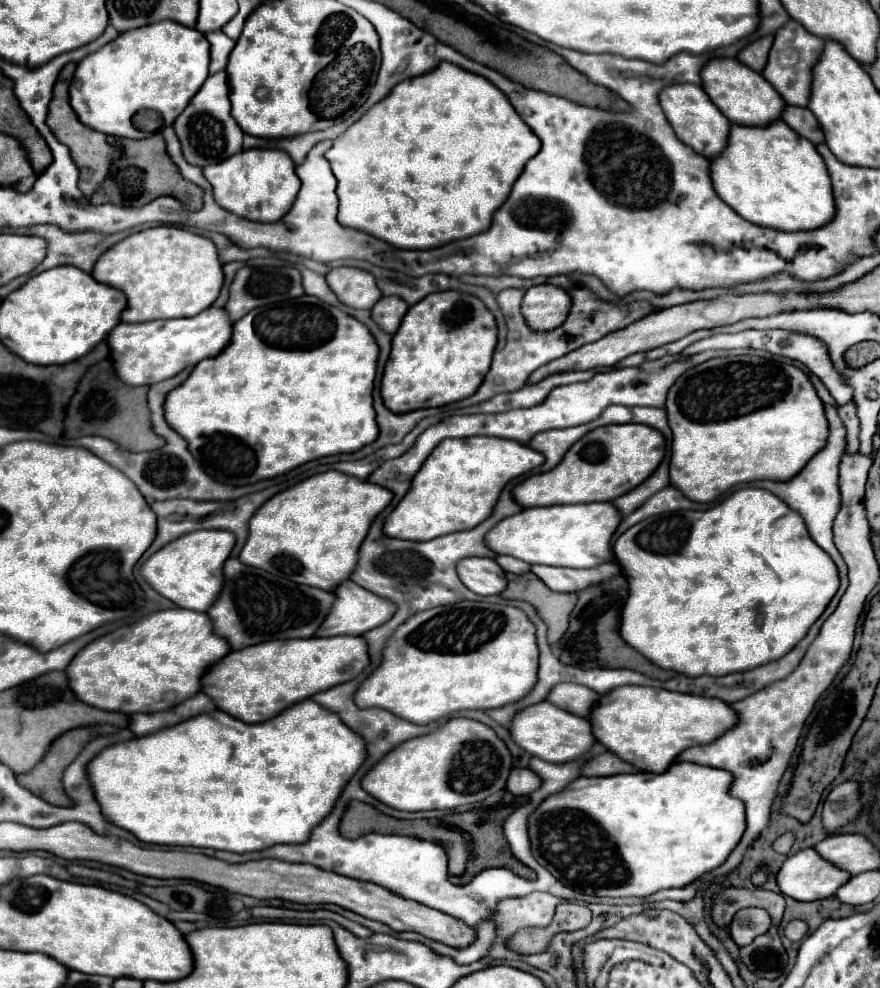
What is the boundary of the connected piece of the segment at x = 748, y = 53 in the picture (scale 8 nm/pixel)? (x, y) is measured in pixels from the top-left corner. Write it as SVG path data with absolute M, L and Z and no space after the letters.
M772 35L768 37L762 37L760 41L754 41L750 43L746 49L742 49L738 53L738 61L748 65L750 69L754 69L756 73L762 73L766 63L768 63L768 53L770 53L770 47L772 47Z

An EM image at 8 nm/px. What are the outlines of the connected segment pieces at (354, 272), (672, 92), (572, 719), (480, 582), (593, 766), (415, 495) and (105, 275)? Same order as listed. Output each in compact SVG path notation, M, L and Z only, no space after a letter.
M338 267L326 275L326 281L338 301L352 309L372 309L382 297L374 277L362 269Z
M690 83L670 85L660 93L660 105L662 105L670 125L674 127L676 135L686 145L690 145L696 153L704 155L706 159L714 159L726 149L728 137L730 137L730 123L728 123L728 119L724 119L724 115L720 115L720 109L708 99L708 95L702 91L702 87L690 85Z
M548 701L522 709L514 717L510 733L512 733L512 739L524 751L548 763L570 763L572 759L578 759L584 753L588 753L596 743L596 737L592 733L592 725L588 719L580 719L578 715L568 715L568 711L560 711L560 707L552 707L552 703Z
M468 557L456 569L462 583L478 595L500 595L508 585L504 569L494 559Z
M604 753L594 757L582 771L588 777L604 777L604 775L618 775L618 773L636 773L638 769L626 763L624 759L616 757L614 753Z
M468 437L468 439L444 439L436 451L424 461L422 471L418 471L416 479L412 481L410 491L398 503L398 507L386 517L384 535L396 539L410 539L410 541L428 541L440 535L448 535L448 531L466 531L468 527L476 527L492 515L492 507L496 507L496 499L500 499L500 491L516 477L530 473L532 469L544 463L544 455L532 451L524 443L516 443L512 439L500 437Z
M152 227L128 235L96 261L92 277L124 291L128 309L122 311L122 323L194 317L214 303L224 281L214 243L178 227Z

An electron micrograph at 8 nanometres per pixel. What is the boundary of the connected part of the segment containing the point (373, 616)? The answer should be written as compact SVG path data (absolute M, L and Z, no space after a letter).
M352 581L342 583L336 591L336 603L330 611L330 615L326 617L324 625L318 629L316 635L320 637L334 637L334 635L364 635L370 629L380 627L380 623L392 619L392 615L396 613L396 603L392 603L390 599L384 599Z

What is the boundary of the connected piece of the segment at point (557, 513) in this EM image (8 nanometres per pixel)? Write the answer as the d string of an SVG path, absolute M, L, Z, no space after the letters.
M580 503L532 507L502 519L488 535L486 545L498 555L512 555L526 563L542 563L554 567L598 567L612 561L612 535L622 523L622 513L612 503Z

